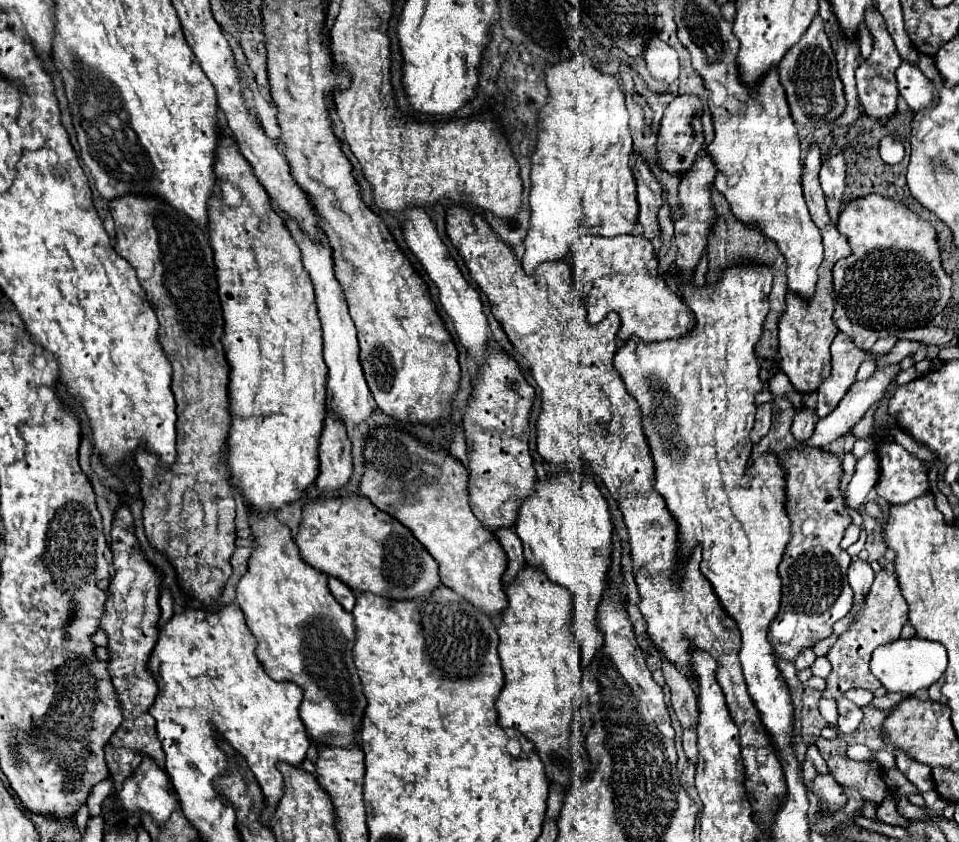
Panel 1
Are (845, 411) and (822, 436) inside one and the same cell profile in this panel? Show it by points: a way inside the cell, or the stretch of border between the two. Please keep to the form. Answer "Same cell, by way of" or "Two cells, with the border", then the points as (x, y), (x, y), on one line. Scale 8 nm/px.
Same cell, by way of (836, 424)

